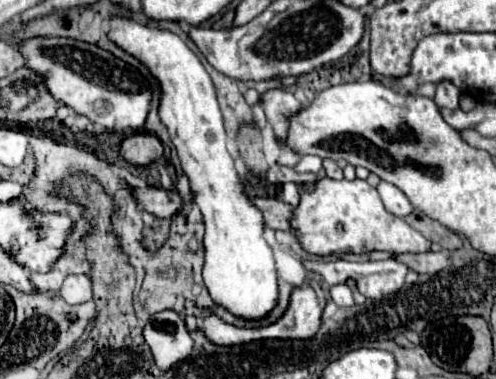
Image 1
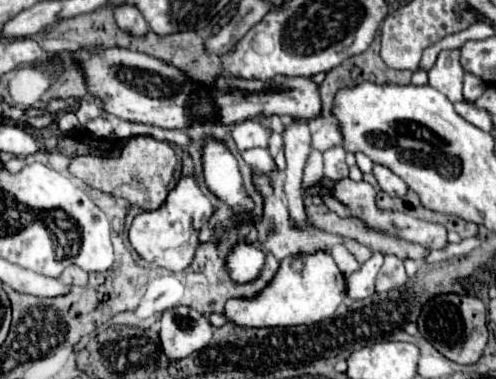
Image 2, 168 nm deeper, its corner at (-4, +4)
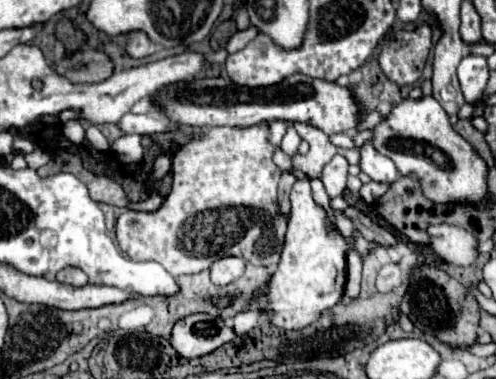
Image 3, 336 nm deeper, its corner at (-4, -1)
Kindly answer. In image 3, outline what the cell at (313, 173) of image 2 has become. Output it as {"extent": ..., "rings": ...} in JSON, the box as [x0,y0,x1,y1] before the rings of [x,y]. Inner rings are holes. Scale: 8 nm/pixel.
{"extent":[310,178,334,222],"rings":[[[316,178],[316,180],[312,180],[310,182],[312,184],[312,192],[314,192],[314,198],[316,198],[316,202],[320,202],[324,208],[326,208],[326,212],[328,212],[328,220],[330,222],[334,222],[334,218],[332,218],[332,212],[330,212],[330,206],[328,206],[328,194],[326,194],[326,190],[324,190],[324,184]]]}

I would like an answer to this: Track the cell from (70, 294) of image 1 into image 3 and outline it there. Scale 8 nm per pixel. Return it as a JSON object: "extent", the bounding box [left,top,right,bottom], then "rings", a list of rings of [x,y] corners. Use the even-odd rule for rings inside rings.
{"extent":[56,266,88,286],"rings":[[[74,266],[60,270],[58,276],[56,276],[56,280],[62,282],[62,284],[70,284],[70,286],[86,286],[88,284],[86,274],[80,268],[74,268]]]}

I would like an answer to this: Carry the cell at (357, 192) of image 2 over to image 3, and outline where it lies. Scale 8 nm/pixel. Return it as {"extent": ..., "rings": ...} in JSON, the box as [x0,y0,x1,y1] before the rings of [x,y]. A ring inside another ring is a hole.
{"extent":[428,224,480,266],"rings":[[[438,224],[430,226],[428,234],[430,234],[430,248],[448,264],[470,266],[480,254],[476,236],[462,228]]]}

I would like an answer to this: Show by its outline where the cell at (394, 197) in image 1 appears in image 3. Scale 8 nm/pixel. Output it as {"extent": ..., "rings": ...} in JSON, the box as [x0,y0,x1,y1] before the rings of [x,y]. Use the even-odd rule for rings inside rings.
{"extent":[360,142,400,182],"rings":[[[364,142],[360,148],[360,170],[366,172],[374,182],[396,182],[400,178],[394,162],[380,154],[372,142]]]}

